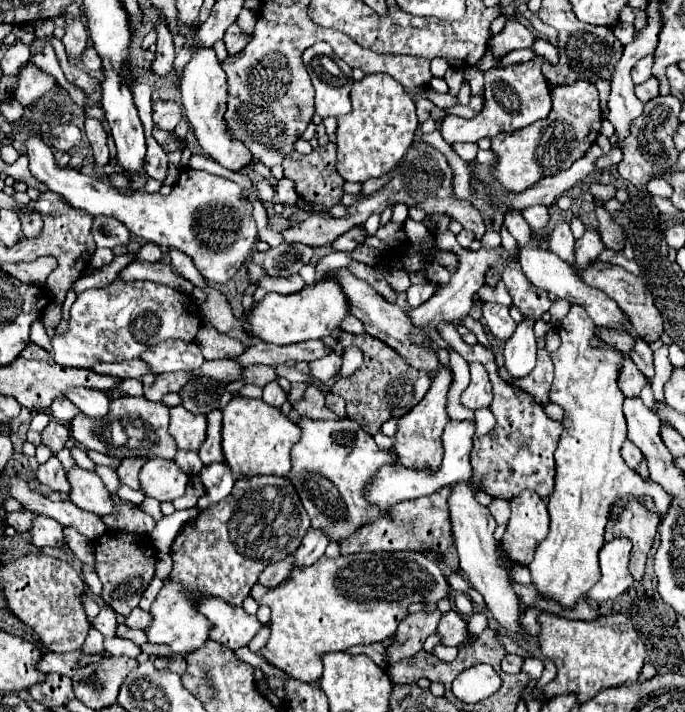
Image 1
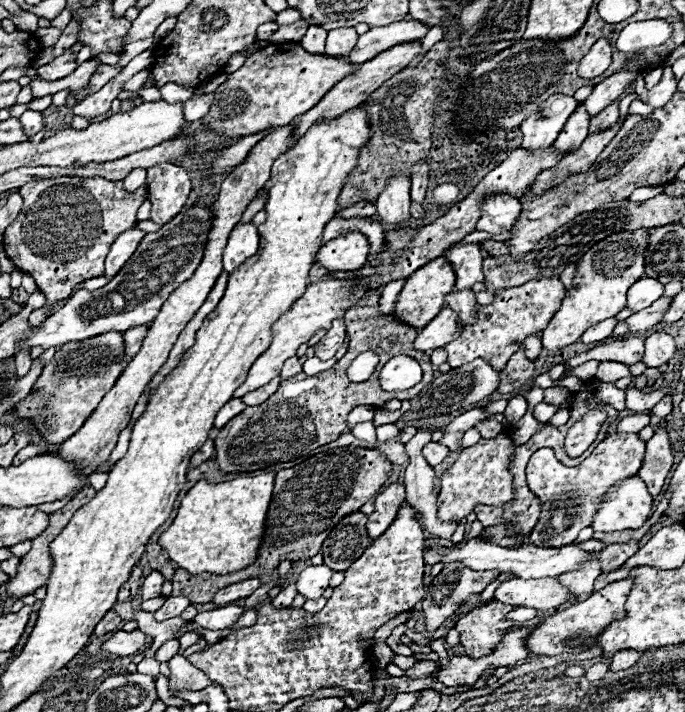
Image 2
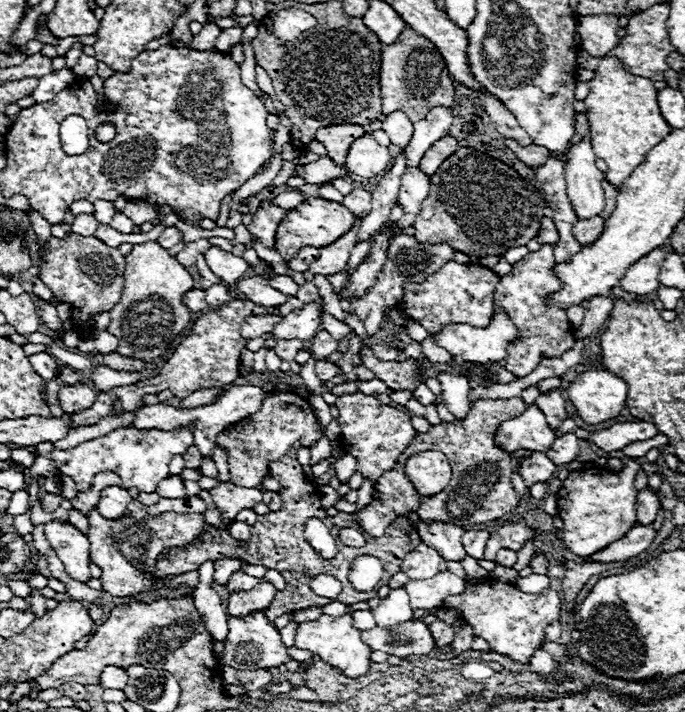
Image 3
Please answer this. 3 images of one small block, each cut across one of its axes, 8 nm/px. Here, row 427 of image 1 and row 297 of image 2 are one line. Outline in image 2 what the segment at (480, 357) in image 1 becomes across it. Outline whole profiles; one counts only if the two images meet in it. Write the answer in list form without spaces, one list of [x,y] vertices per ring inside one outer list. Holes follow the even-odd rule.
[[[558,276],[534,278],[522,286],[500,290],[494,296],[494,302],[490,306],[478,306],[478,312],[476,312],[478,320],[472,326],[466,326],[456,340],[444,346],[448,352],[448,364],[456,368],[474,358],[484,358],[496,370],[500,370],[510,360],[510,356],[518,350],[522,340],[546,328],[546,324],[550,322],[550,316],[554,316],[554,312],[560,308],[564,292],[566,290],[562,282],[558,280]]]

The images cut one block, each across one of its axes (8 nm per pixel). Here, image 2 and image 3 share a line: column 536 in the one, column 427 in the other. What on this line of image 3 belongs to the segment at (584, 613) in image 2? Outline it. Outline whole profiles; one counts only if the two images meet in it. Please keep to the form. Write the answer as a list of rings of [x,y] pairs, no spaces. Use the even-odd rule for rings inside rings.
[[[410,620],[406,624],[396,624],[390,628],[372,628],[362,630],[362,640],[374,650],[394,654],[398,658],[408,658],[414,654],[430,654],[436,648],[436,642],[428,626],[420,620]]]

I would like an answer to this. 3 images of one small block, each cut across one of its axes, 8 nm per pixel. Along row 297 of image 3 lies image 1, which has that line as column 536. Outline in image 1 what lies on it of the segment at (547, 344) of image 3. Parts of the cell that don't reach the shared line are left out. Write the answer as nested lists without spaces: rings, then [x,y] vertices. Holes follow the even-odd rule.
[[[524,490],[520,496],[512,498],[510,506],[512,516],[500,546],[510,562],[528,566],[534,558],[536,546],[546,538],[550,530],[550,514],[546,510],[546,502],[530,490]]]

